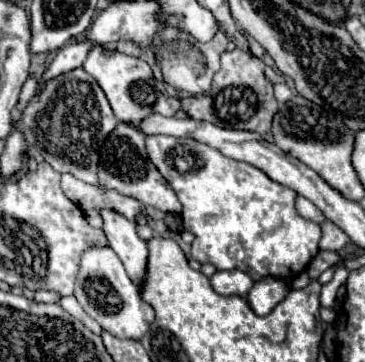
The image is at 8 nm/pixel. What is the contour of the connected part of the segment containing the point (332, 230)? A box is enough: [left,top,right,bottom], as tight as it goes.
[319,221,349,251]

